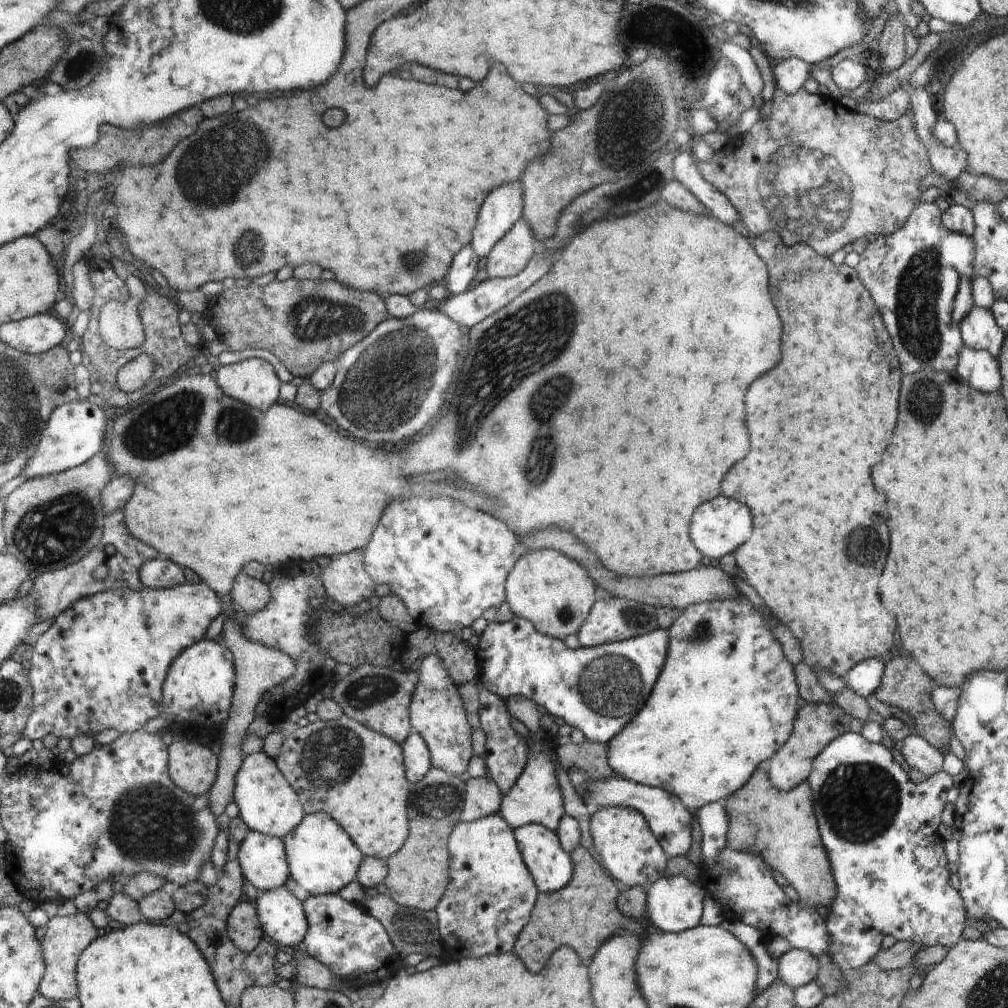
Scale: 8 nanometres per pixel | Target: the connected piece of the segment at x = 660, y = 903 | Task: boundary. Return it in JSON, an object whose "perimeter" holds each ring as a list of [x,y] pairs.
{"perimeter":[[[667,876],[654,882],[652,886],[646,888],[647,891],[647,911],[654,926],[667,933],[684,933],[685,930],[694,928],[700,924],[702,916],[702,900],[704,900],[704,890],[702,885],[690,882],[684,876]]]}

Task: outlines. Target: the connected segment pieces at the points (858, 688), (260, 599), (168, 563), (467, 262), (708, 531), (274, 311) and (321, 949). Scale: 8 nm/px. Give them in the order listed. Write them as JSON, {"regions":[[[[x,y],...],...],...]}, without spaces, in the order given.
{"regions":[[[[868,658],[864,662],[859,662],[846,674],[847,686],[862,698],[872,695],[880,686],[884,667],[885,661],[880,658]]],[[[242,572],[232,590],[232,598],[238,607],[245,610],[245,614],[254,614],[266,609],[270,602],[272,591],[261,580]]],[[[165,557],[146,561],[141,577],[146,587],[174,588],[188,583],[185,567]]],[[[472,244],[466,245],[453,258],[453,264],[450,265],[449,273],[443,281],[450,295],[460,294],[469,288],[474,283],[474,278],[478,273],[478,263],[480,256],[476,256]]],[[[718,496],[712,502],[706,502],[698,514],[694,514],[694,546],[702,556],[716,560],[740,548],[752,534],[752,514],[746,504],[740,504],[734,498]]],[[[292,277],[284,282],[276,279],[267,286],[256,286],[231,289],[225,288],[221,295],[210,297],[210,308],[205,321],[216,326],[221,340],[232,351],[242,352],[247,348],[268,350],[286,366],[292,376],[311,378],[325,362],[338,362],[350,348],[369,336],[382,320],[388,318],[384,300],[375,292],[362,292],[349,286],[342,286],[336,280],[296,280]]],[[[338,893],[309,895],[304,900],[306,918],[309,919],[310,934],[306,934],[304,947],[312,958],[330,968],[346,984],[354,987],[367,987],[390,980],[405,962],[396,948],[390,944],[385,926],[377,918],[366,914],[360,903],[342,900]]]]}

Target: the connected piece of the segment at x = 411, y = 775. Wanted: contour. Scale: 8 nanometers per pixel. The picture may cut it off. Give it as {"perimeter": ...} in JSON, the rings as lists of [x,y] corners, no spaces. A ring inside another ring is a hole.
{"perimeter":[[[412,732],[408,740],[402,743],[402,750],[405,750],[406,778],[411,784],[416,784],[433,768],[428,744],[421,734]]]}

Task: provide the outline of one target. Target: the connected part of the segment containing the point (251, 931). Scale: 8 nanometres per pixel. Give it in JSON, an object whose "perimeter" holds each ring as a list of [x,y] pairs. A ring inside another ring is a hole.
{"perimeter":[[[242,900],[232,911],[229,918],[229,933],[236,946],[247,953],[260,944],[262,928],[250,900]]]}

